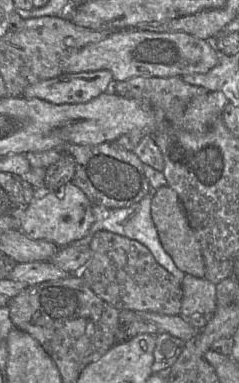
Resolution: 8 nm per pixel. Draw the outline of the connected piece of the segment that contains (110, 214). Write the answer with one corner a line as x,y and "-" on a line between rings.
152,193
143,197
139,202
129,207
115,209
106,208
100,205
92,205
94,222
92,223
88,234
84,238
73,241
69,245
70,246
89,245
92,241
94,234
100,230
106,230
112,233
116,233
129,239
136,240
143,244
144,246
146,246
154,256
155,260
161,266
163,266
169,273
171,273
179,282
181,282
185,276
185,273
178,269
173,259
164,250
159,240
157,229
151,217
151,199

